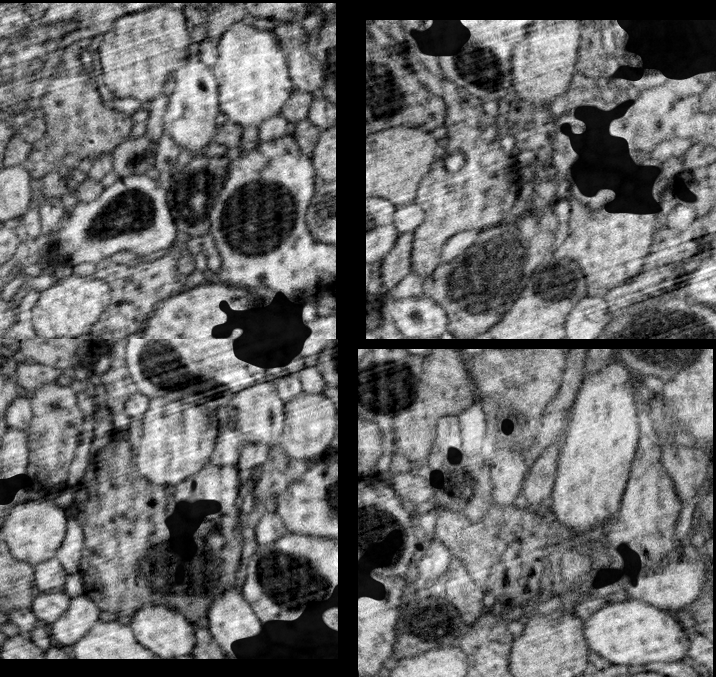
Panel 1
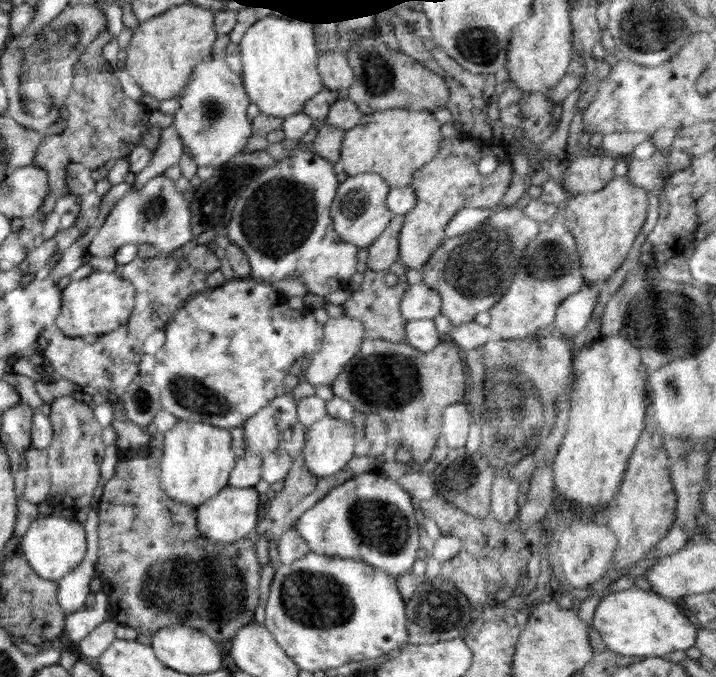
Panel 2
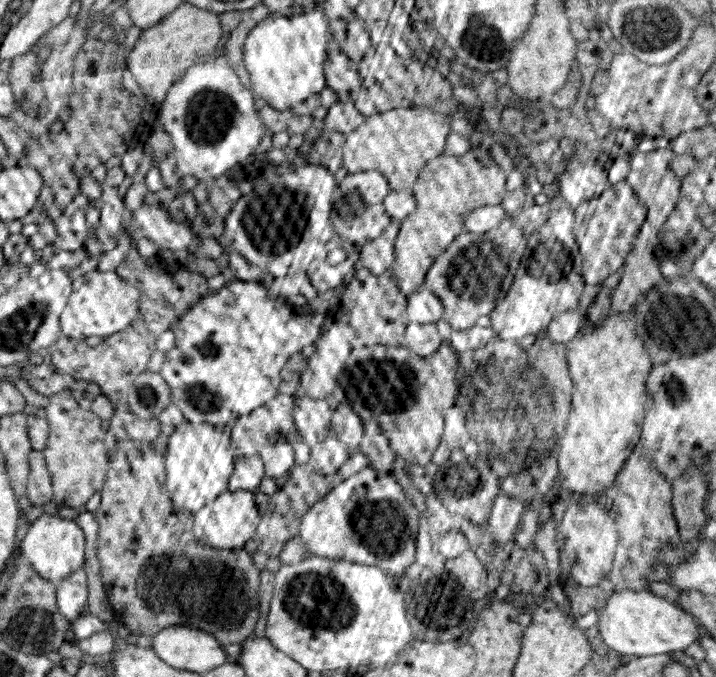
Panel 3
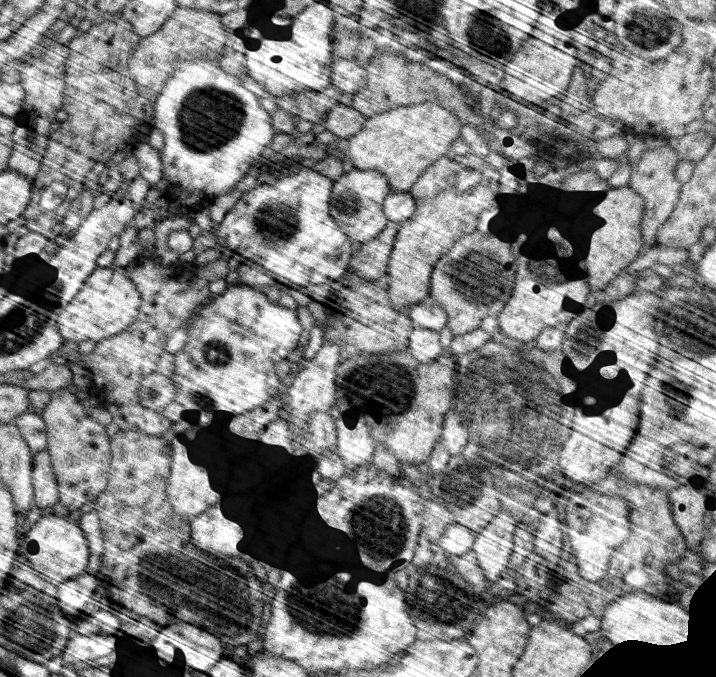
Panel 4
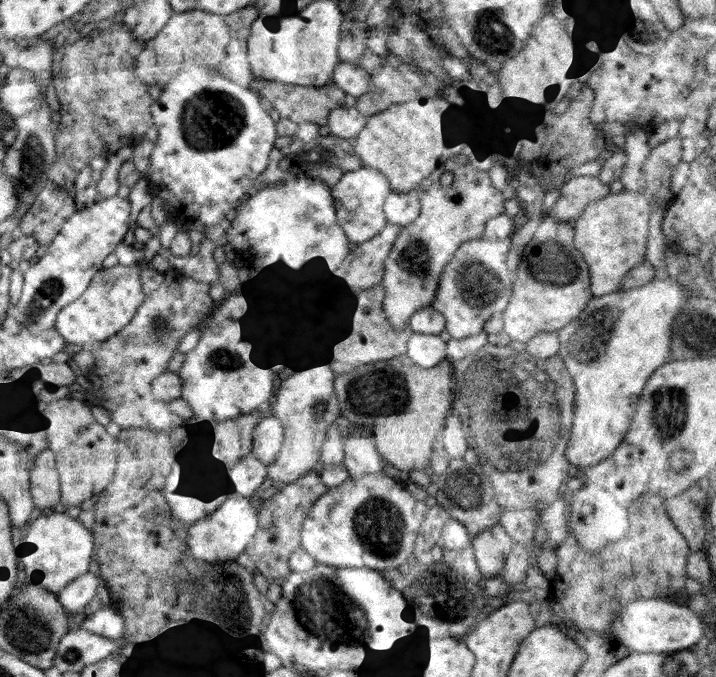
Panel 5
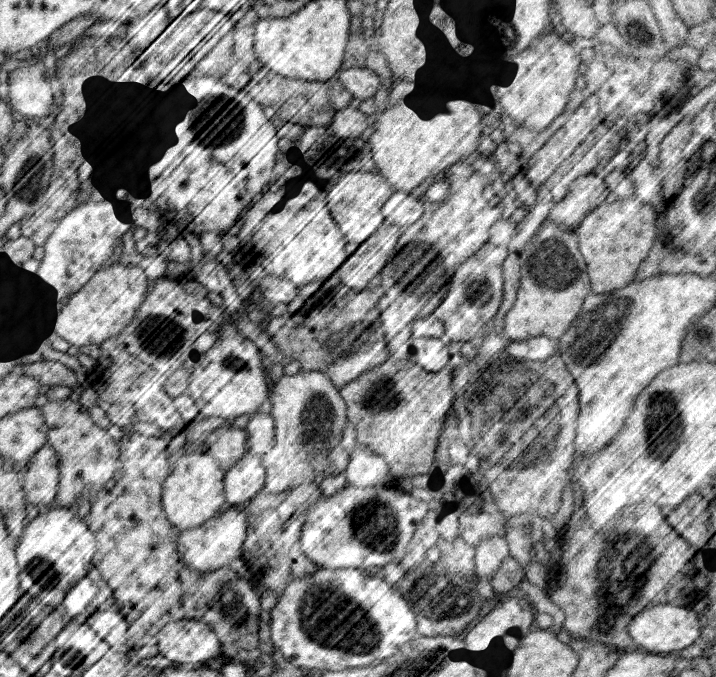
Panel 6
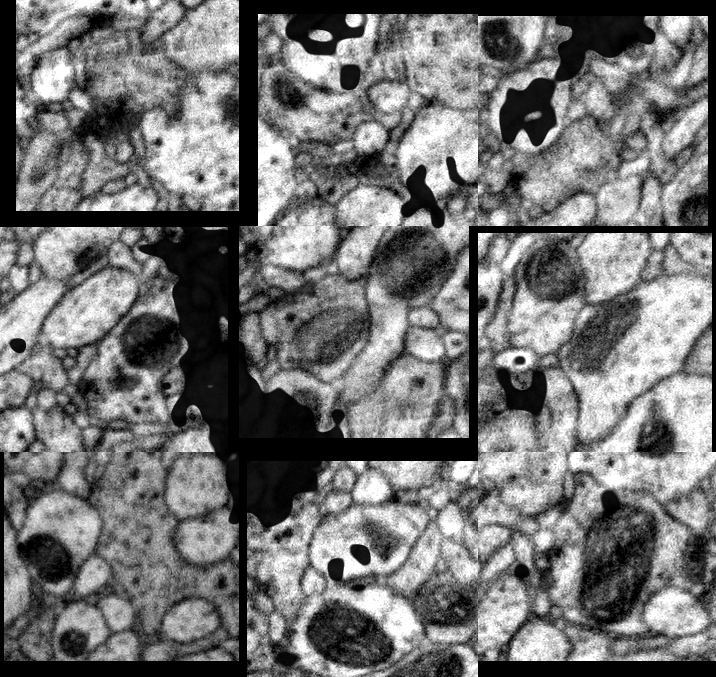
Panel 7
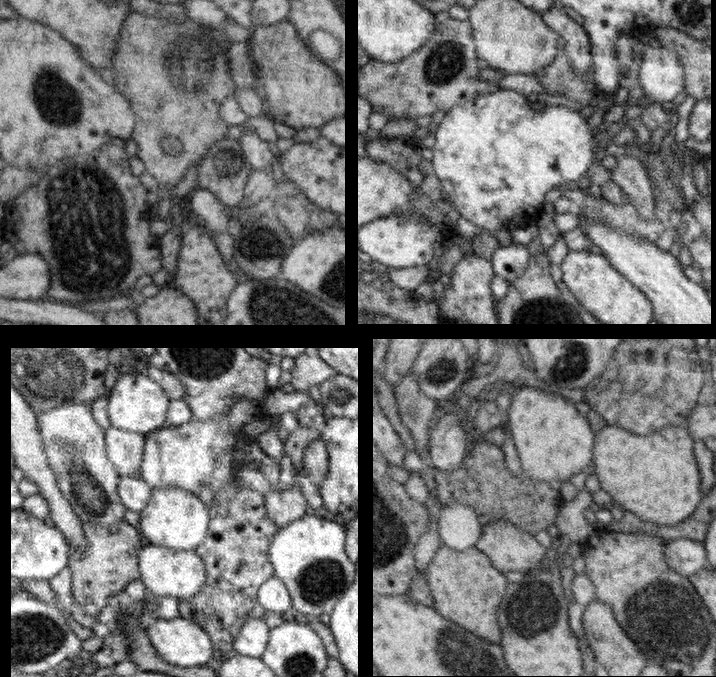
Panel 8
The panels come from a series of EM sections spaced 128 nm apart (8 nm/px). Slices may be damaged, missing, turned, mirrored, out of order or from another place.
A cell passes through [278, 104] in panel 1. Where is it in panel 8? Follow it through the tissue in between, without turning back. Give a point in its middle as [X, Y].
[389, 27]

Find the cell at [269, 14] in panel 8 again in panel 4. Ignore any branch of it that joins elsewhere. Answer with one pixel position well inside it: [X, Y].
[424, 346]

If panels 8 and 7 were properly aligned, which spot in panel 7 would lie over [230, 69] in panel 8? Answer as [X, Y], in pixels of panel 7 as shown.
[463, 408]

